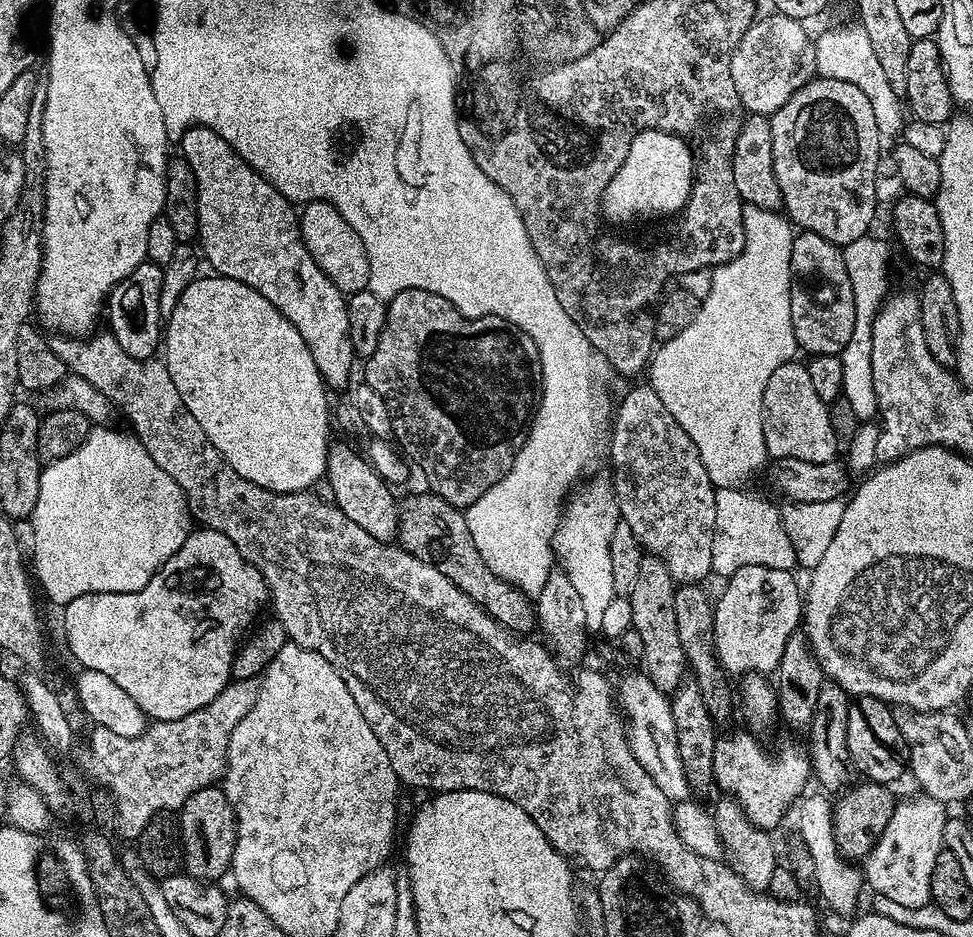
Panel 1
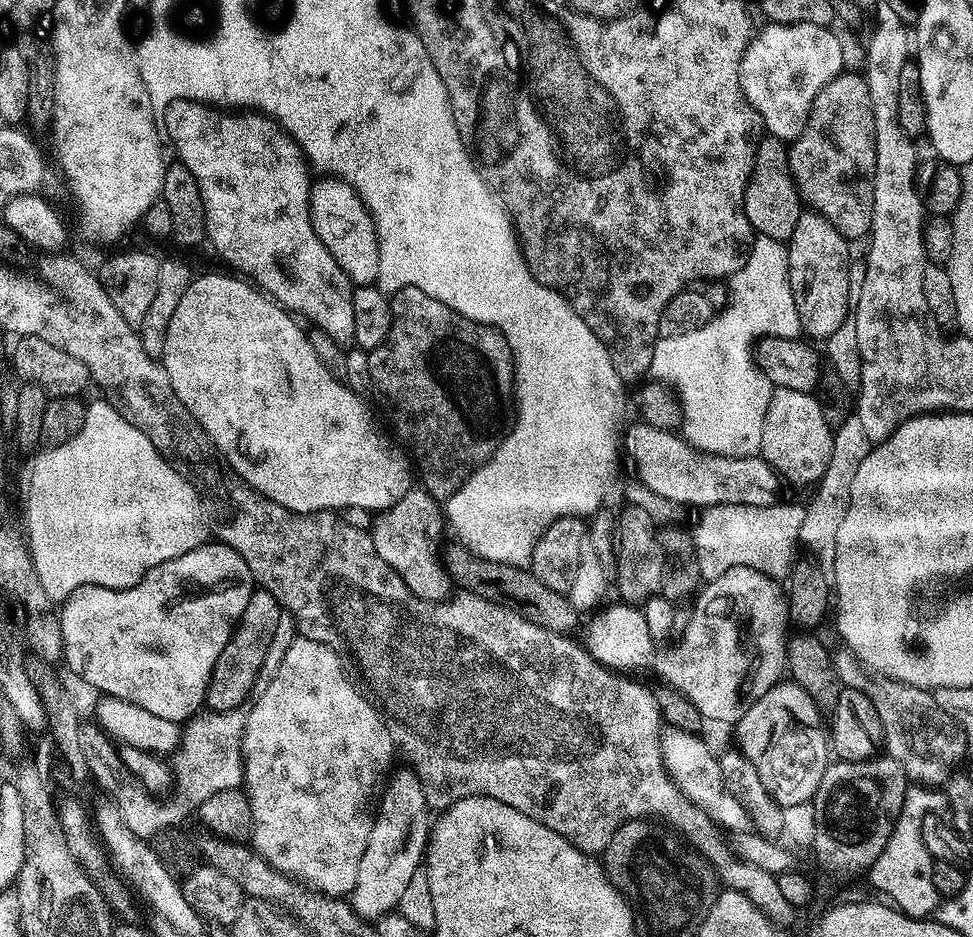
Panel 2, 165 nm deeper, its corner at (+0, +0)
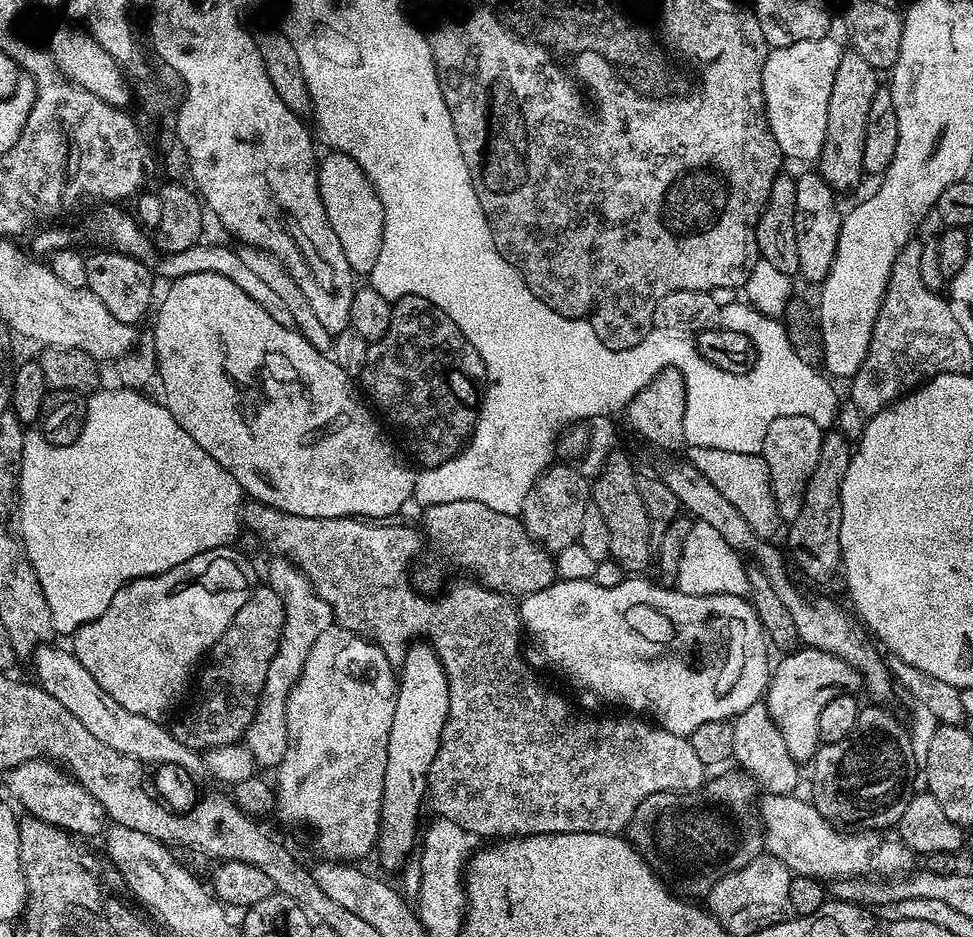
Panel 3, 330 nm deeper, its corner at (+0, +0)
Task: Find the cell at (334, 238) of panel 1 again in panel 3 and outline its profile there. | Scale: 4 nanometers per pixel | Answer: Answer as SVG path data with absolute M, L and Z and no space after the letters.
M329 151L324 155L319 157L316 177L326 218L330 218L330 226L334 226L334 235L338 237L353 273L370 274L374 270L374 262L378 262L378 250L382 250L384 201L378 198L370 178L366 178L362 166L358 166L354 158L345 152Z

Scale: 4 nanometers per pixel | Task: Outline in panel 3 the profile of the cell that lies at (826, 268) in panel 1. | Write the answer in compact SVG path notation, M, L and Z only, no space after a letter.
M819 171L799 173L796 176L794 194L794 222L798 234L798 258L800 259L801 277L823 282L832 269L834 254L838 250L840 237L841 209L836 209L837 193L821 178Z

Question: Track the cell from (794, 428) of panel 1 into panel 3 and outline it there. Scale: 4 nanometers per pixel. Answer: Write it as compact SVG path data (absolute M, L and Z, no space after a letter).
M779 416L770 422L770 430L766 430L762 455L766 466L770 466L772 493L778 506L781 521L791 522L798 518L798 510L802 510L802 498L806 494L806 482L810 474L814 474L814 466L818 466L818 454L822 450L822 428L804 416Z

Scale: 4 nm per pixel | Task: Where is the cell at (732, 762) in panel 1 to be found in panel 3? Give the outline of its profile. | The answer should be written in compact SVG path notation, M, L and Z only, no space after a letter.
M807 646L797 647L795 652L781 655L779 659L777 664L775 661L768 681L768 713L782 734L782 742L786 742L786 750L790 750L797 762L808 762L820 744L818 718L822 706L827 706L835 696L859 693L862 688L860 673L848 661L826 654L826 650Z

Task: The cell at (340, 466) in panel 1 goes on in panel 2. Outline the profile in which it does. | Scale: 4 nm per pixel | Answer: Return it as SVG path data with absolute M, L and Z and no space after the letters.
M414 486L402 501L404 516L399 507L379 513L370 527L374 550L386 566L390 566L402 578L402 582L418 599L425 602L444 602L453 595L454 585L445 561L436 553L440 535L446 532L446 517L441 501L435 500L423 487Z

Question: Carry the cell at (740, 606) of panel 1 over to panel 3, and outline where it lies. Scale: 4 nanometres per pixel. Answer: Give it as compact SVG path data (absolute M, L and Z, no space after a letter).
M624 578L616 586L600 586L593 579L590 580L561 580L546 586L546 590L538 590L534 594L523 597L519 601L518 611L523 631L526 633L526 659L533 669L557 668L568 680L573 680L580 688L585 688L588 692L593 692L596 696L601 696L604 700L617 700L620 704L625 704L625 709L636 714L647 715L659 727L664 728L670 734L691 737L702 722L714 722L715 720L731 721L742 710L750 706L761 703L762 697L768 691L768 681L770 679L770 660L768 664L768 652L770 644L764 635L764 628L760 625L758 614L752 608L751 603L745 597L731 596L730 594L710 594L709 596L688 596L685 592L677 590L675 587L664 587L659 582L651 584L644 578Z

